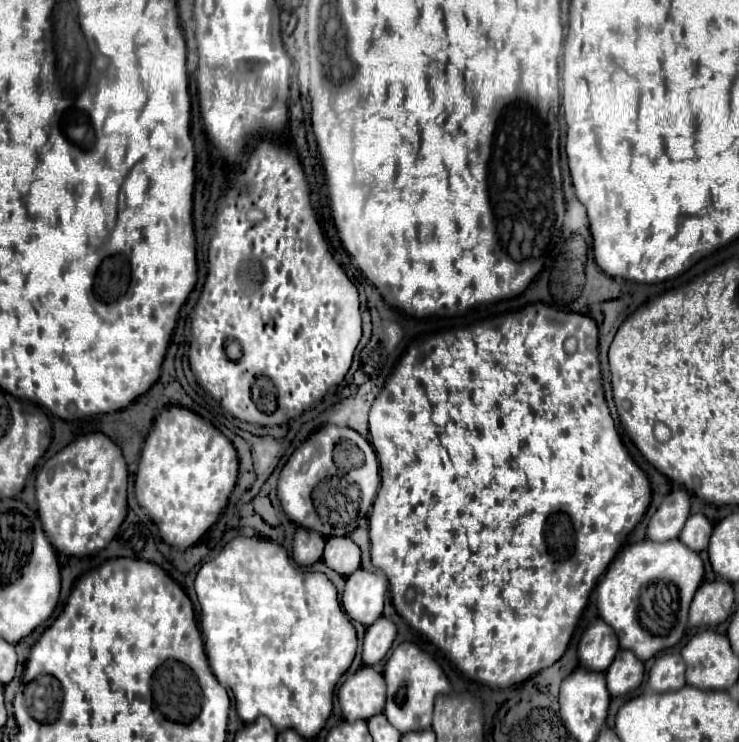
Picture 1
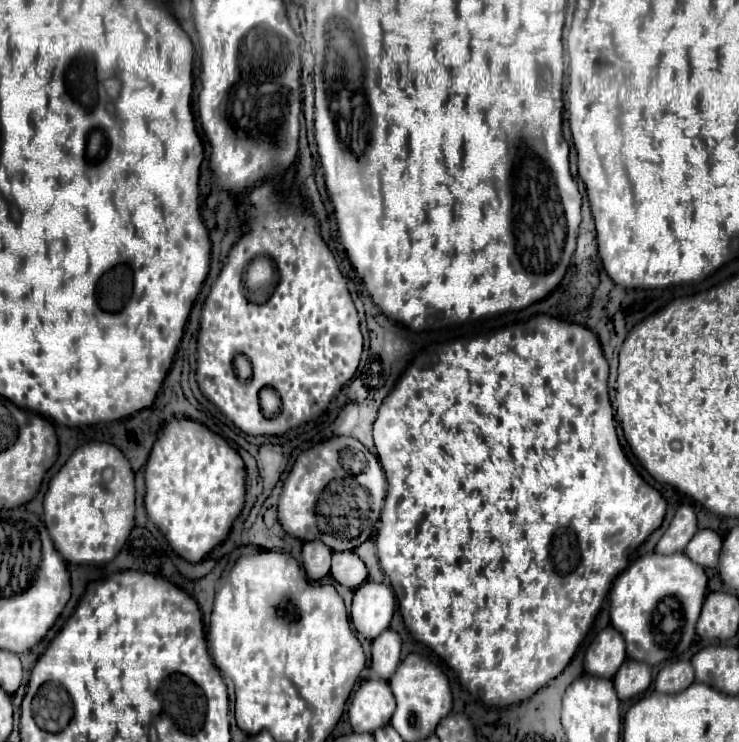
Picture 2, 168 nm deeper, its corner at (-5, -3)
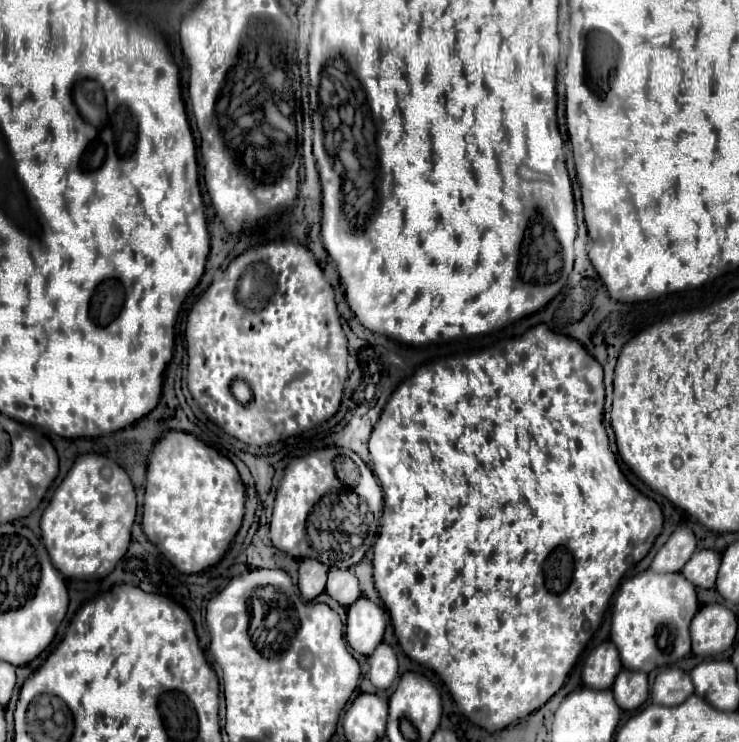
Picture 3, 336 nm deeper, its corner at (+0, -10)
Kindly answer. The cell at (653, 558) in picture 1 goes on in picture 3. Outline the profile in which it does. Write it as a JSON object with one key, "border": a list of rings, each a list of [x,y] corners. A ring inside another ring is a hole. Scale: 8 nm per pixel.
{"border":[[[647,569],[641,575],[625,579],[615,593],[611,621],[611,639],[619,649],[623,667],[629,671],[651,671],[659,665],[671,665],[683,659],[691,651],[689,623],[697,611],[699,601],[695,595],[695,587],[687,579],[683,579],[681,573],[653,573],[651,569]]]}

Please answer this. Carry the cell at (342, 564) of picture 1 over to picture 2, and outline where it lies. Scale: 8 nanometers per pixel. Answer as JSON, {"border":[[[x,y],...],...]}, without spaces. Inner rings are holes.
{"border":[[[334,552],[330,574],[334,576],[336,582],[352,590],[356,590],[368,578],[366,564],[360,560],[356,552]]]}

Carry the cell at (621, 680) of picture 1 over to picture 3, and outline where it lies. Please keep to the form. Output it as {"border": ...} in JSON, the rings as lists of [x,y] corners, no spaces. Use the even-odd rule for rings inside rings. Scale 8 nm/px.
{"border":[[[623,669],[621,675],[617,675],[617,679],[615,679],[613,693],[615,693],[619,707],[625,709],[625,711],[641,707],[649,697],[647,673]]]}

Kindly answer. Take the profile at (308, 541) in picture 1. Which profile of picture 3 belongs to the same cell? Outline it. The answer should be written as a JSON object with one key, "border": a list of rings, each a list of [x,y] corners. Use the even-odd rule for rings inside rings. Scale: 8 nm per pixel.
{"border":[[[303,559],[299,563],[299,591],[305,601],[313,601],[325,591],[329,567],[315,559]]]}

